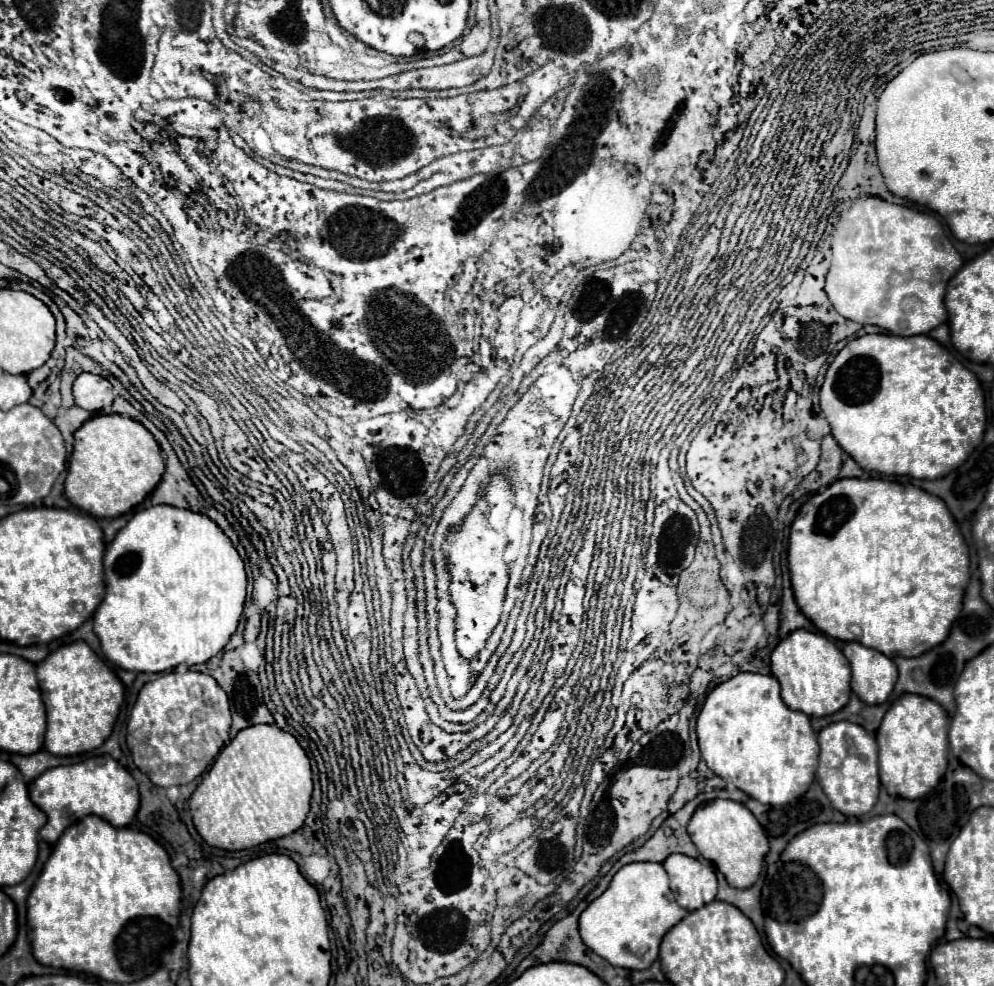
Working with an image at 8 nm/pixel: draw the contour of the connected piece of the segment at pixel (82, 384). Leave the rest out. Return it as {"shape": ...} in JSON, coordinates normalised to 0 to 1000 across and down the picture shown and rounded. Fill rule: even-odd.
{"shape":[[[84,378],[75,384],[73,403],[75,403],[75,411],[92,419],[112,417],[112,409],[116,405],[112,388],[106,382],[94,378]]]}

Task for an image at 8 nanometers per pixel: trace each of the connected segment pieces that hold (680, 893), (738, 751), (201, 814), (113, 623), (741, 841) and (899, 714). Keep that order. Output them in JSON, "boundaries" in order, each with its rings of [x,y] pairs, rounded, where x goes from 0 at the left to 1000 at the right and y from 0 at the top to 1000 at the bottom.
{"boundaries":[[[[673,867],[667,873],[667,879],[675,891],[675,904],[687,922],[699,924],[719,912],[719,883],[705,877],[701,871],[691,867]]],[[[743,683],[733,691],[721,695],[711,705],[711,711],[701,727],[703,760],[711,778],[731,794],[737,794],[754,808],[778,818],[792,816],[804,810],[814,800],[814,796],[820,790],[824,768],[824,754],[820,741],[816,739],[814,727],[808,725],[806,721],[796,721],[788,713],[784,703],[786,703],[784,691],[778,685]]],[[[255,735],[238,743],[220,764],[190,810],[194,837],[206,855],[242,863],[293,847],[311,825],[313,774],[299,749],[277,735]]],[[[156,512],[134,522],[104,565],[106,605],[94,624],[104,664],[128,681],[162,683],[182,672],[198,674],[218,664],[236,642],[246,612],[246,575],[220,534],[206,522]]],[[[731,810],[713,812],[699,823],[691,843],[703,865],[729,887],[735,900],[752,902],[762,894],[768,879],[768,871],[774,865],[774,853],[764,833],[756,827],[756,823],[752,823],[747,814]]],[[[912,703],[894,717],[884,741],[881,741],[884,788],[894,806],[916,812],[927,810],[947,792],[955,768],[953,739],[955,727],[951,719],[935,707]]]]}

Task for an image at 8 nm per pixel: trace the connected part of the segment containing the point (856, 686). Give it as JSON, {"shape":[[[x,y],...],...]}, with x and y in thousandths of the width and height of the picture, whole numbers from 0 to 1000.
{"shape":[[[850,652],[848,662],[856,672],[856,699],[862,703],[862,707],[872,715],[890,713],[902,691],[902,674],[888,662],[866,652]]]}

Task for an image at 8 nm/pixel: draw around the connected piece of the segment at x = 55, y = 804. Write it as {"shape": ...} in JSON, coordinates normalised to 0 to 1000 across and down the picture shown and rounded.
{"shape":[[[98,766],[98,768],[92,768],[92,770],[86,770],[81,774],[75,774],[75,776],[65,776],[65,778],[53,778],[53,780],[47,780],[41,788],[37,788],[31,796],[29,796],[29,806],[31,806],[31,812],[47,827],[47,835],[45,839],[41,839],[39,847],[45,855],[55,855],[61,845],[75,833],[79,833],[81,829],[86,827],[98,827],[102,831],[106,831],[108,835],[112,835],[114,839],[128,839],[138,820],[140,820],[140,802],[138,802],[138,794],[136,790],[132,788],[132,784],[122,778],[114,768],[110,766]]]}

